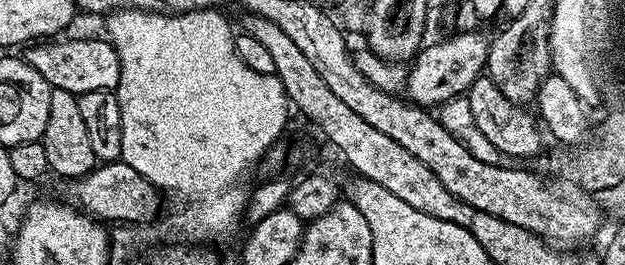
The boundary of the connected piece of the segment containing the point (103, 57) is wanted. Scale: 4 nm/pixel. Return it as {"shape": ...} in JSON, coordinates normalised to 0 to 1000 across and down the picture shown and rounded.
{"shape":[[[160,143],[160,151],[98,151],[91,166],[78,162],[85,158],[54,162],[42,185],[45,196],[40,200],[40,223],[83,332],[110,340],[118,362],[128,362],[142,340],[174,347],[189,336],[194,234],[176,151]]]}

